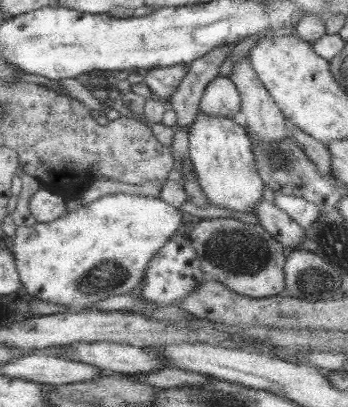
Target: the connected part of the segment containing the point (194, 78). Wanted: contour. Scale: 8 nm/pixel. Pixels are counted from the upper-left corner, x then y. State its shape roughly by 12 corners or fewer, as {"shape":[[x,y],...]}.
{"shape":[[234,44],[209,50],[187,64],[167,107],[185,131],[194,122],[204,88]]}

